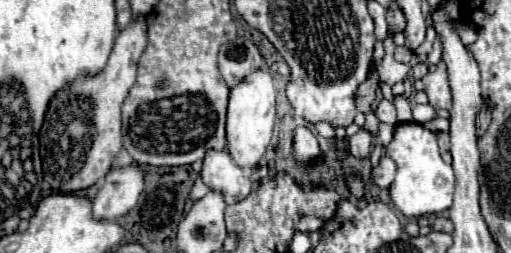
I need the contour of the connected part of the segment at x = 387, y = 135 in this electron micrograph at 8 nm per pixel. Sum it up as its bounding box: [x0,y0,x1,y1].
[376,123,394,147]

